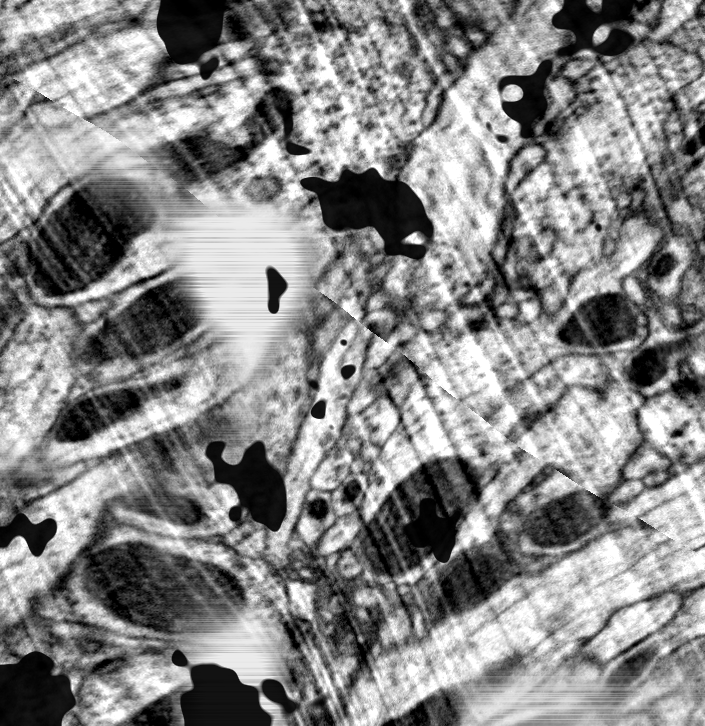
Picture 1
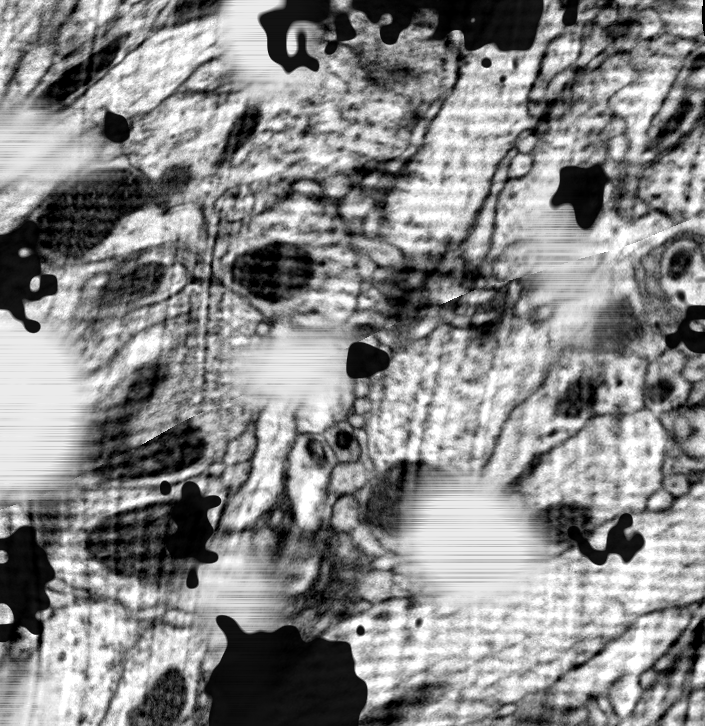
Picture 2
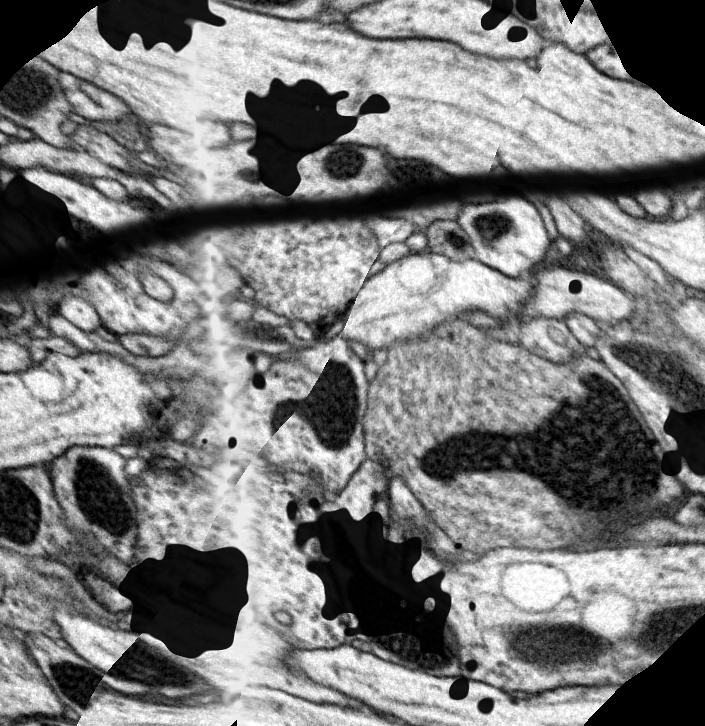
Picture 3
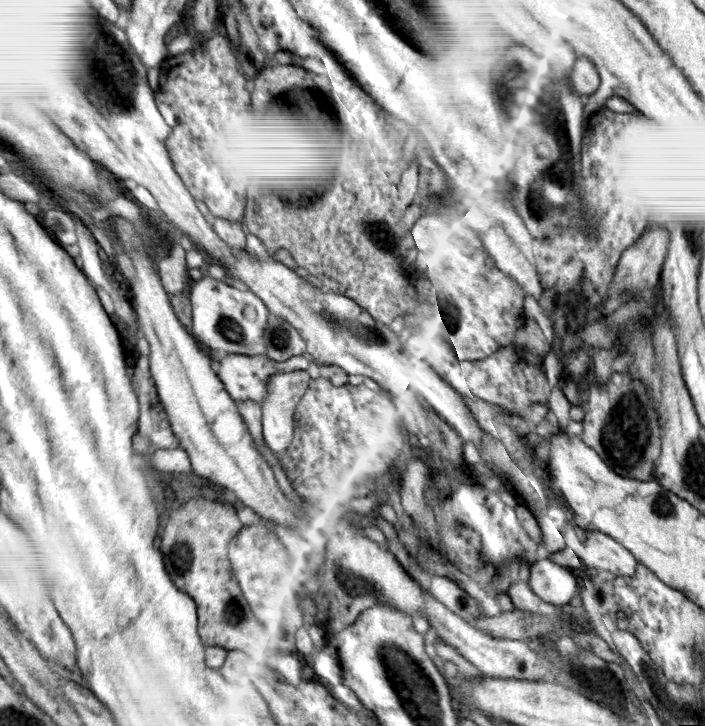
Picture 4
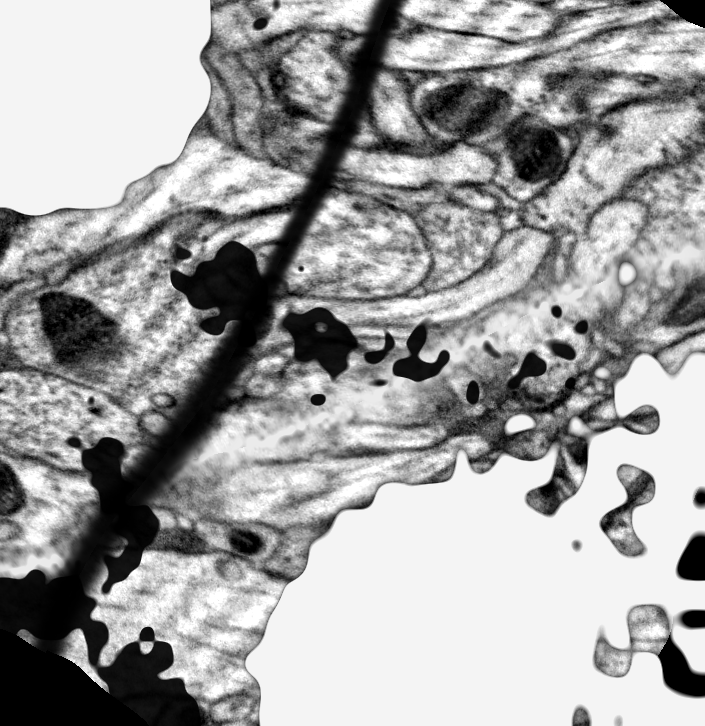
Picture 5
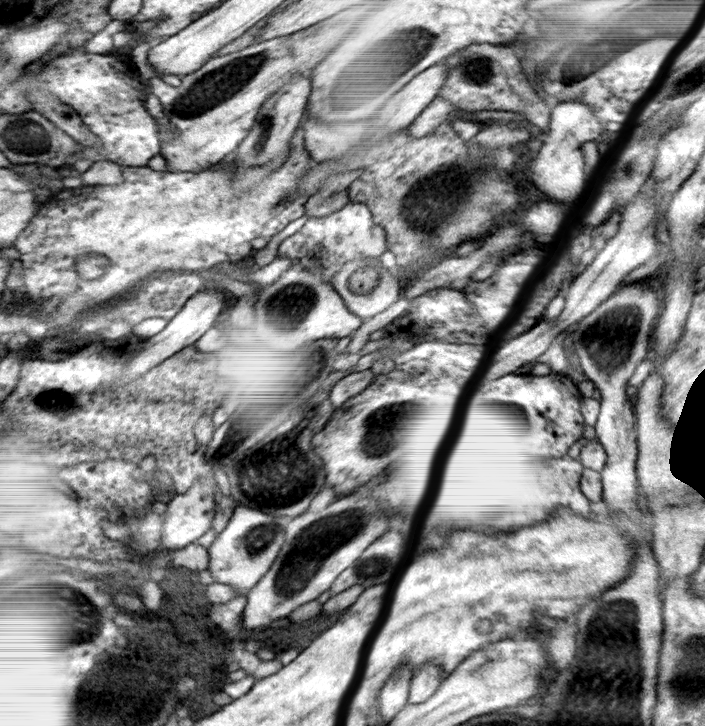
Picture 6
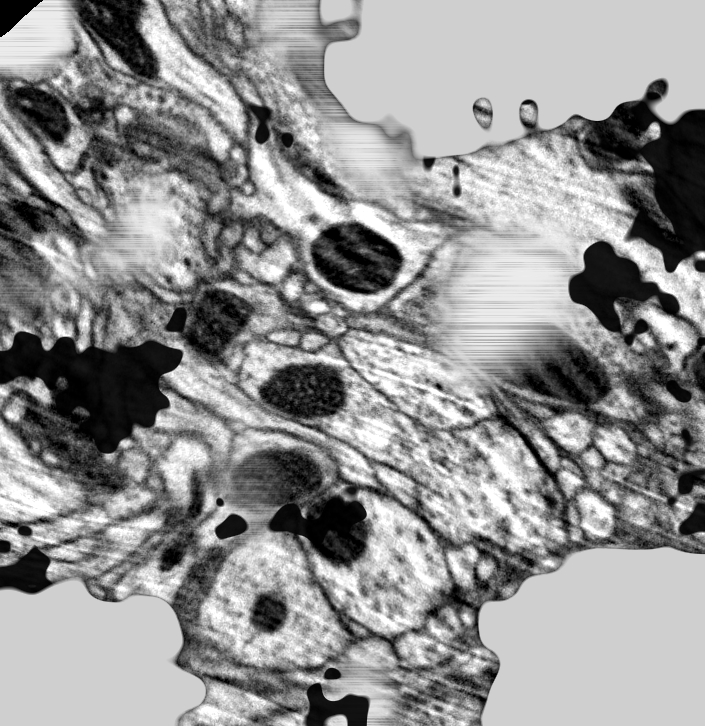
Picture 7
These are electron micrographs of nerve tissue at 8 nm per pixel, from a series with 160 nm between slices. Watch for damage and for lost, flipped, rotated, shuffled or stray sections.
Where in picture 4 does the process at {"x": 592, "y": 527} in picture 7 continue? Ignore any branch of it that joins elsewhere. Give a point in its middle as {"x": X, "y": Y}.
{"x": 551, "y": 583}

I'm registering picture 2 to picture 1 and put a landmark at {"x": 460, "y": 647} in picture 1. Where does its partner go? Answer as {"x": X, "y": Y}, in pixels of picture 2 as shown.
{"x": 490, "y": 617}

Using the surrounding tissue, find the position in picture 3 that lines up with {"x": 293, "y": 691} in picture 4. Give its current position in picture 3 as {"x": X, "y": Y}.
{"x": 145, "y": 149}

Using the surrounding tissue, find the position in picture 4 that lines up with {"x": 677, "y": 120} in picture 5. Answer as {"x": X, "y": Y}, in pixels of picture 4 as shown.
{"x": 702, "y": 558}

